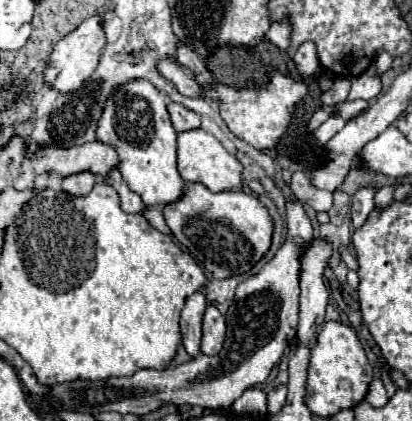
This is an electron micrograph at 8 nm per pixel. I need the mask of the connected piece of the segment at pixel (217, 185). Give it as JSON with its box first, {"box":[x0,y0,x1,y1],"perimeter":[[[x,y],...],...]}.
{"box":[177,129,241,191],"perimeter":[[[189,129],[185,133],[177,133],[177,169],[179,175],[185,181],[199,181],[205,187],[209,187],[211,191],[227,191],[227,189],[239,189],[241,187],[241,163],[237,161],[235,155],[231,155],[221,141],[199,129]]]}

